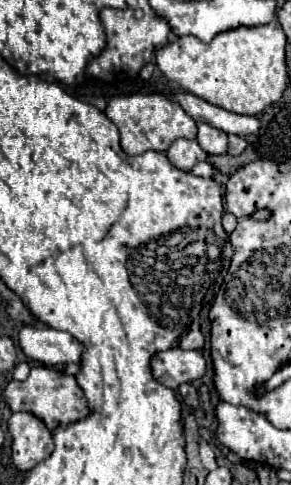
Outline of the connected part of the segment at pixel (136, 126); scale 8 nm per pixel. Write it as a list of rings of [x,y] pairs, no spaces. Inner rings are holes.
[[[134,93],[114,97],[104,113],[118,127],[120,145],[128,155],[140,155],[150,149],[164,153],[178,137],[196,139],[196,121],[178,103],[166,99],[166,95]]]

